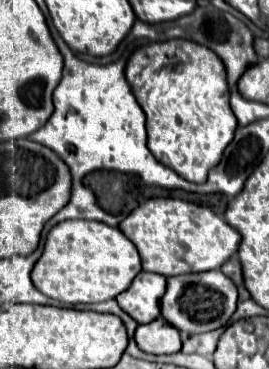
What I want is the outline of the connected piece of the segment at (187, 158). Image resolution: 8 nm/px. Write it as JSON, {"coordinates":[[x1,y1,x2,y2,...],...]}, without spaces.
{"coordinates":[[185,38,155,42,133,52,125,76,147,116,147,146,153,156,185,180,205,182,209,170,221,162,239,124,229,106,229,86,221,58,207,46]]}

